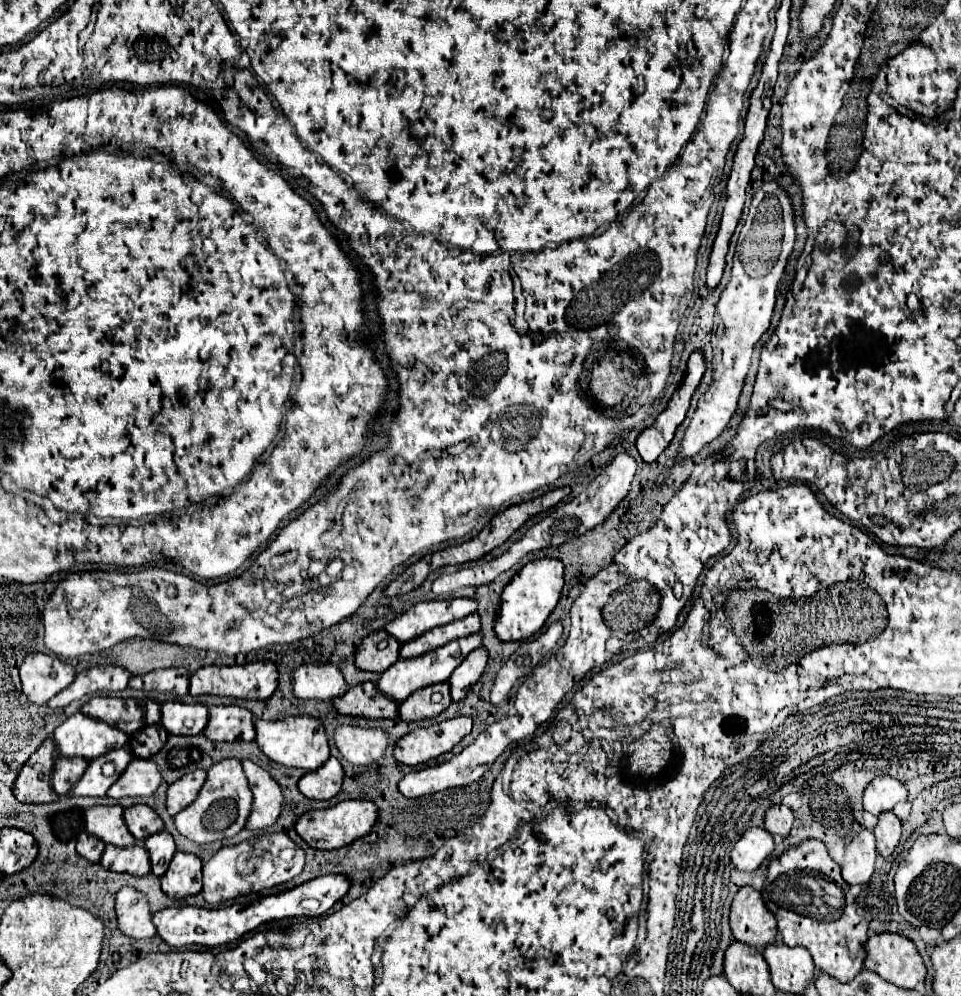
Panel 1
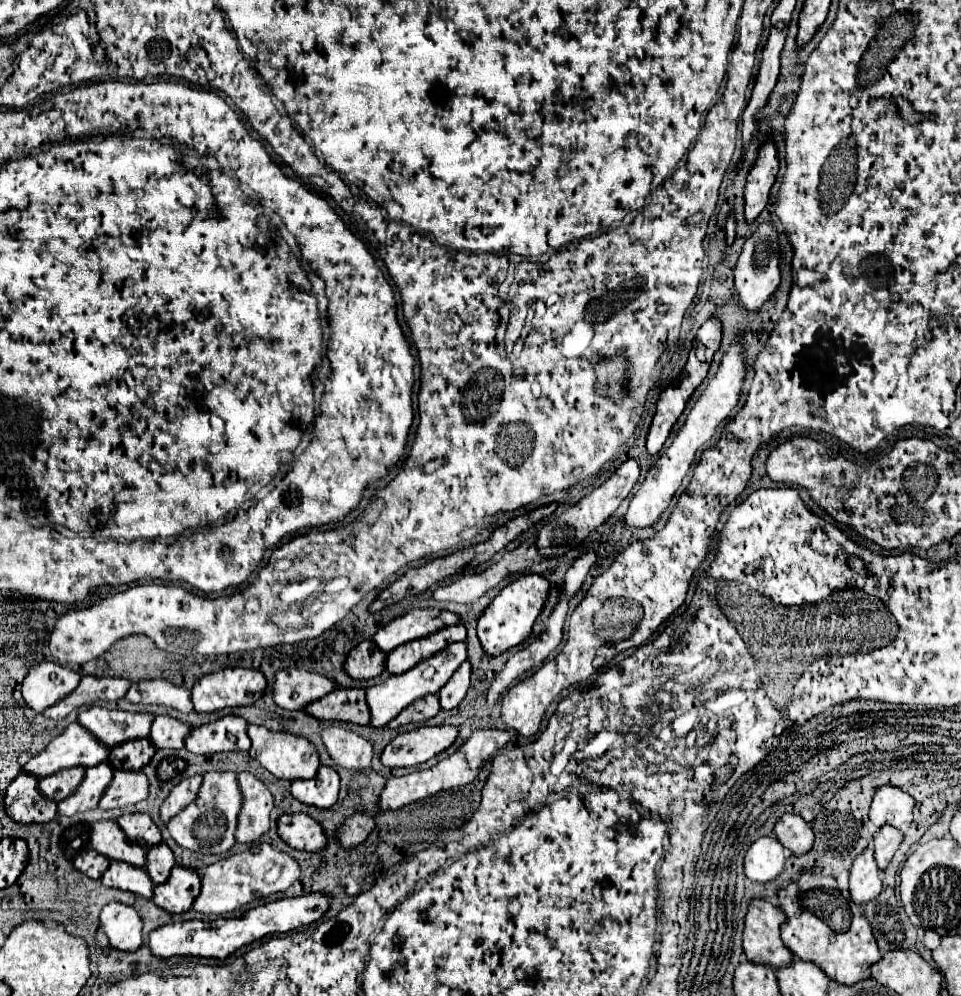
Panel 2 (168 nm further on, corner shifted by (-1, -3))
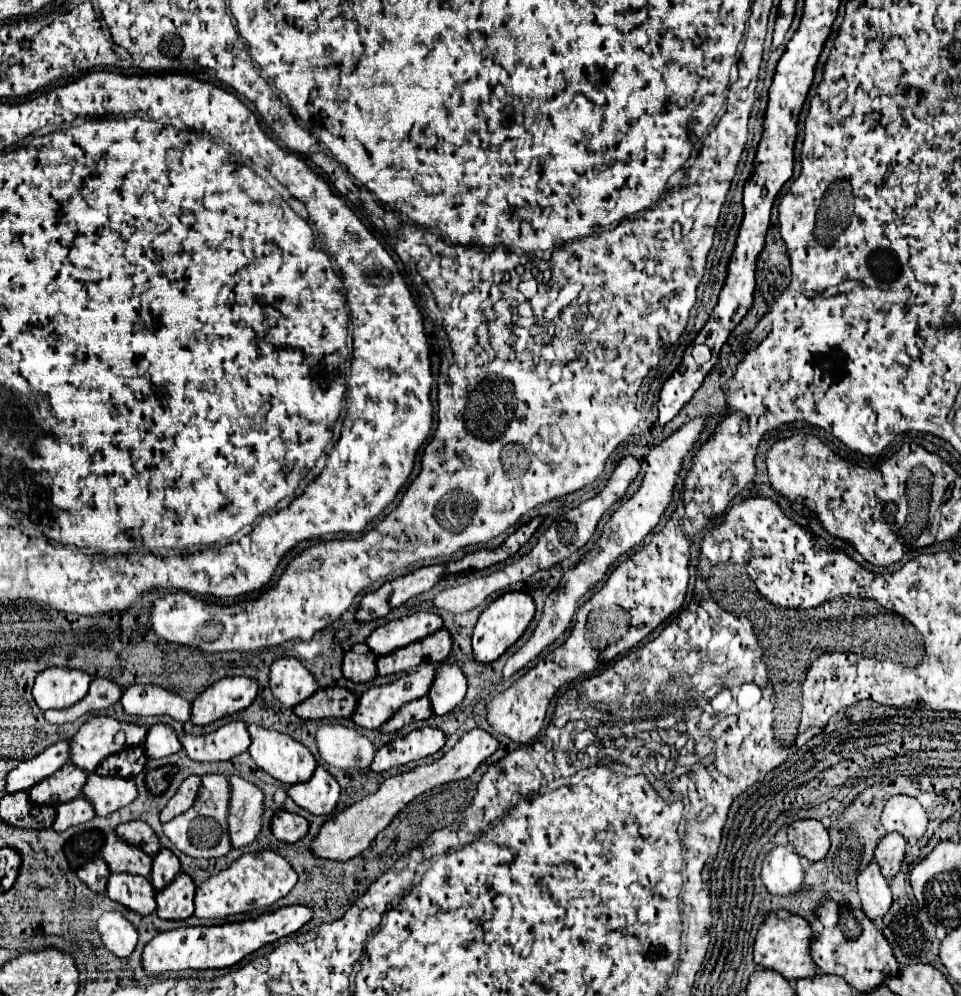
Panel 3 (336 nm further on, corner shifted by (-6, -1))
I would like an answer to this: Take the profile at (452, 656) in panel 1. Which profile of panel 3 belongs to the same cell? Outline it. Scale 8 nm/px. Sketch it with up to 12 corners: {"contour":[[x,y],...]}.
{"contour":[[420,664],[390,684],[360,696],[352,720],[380,728],[410,700],[432,688],[436,670],[448,664]]}

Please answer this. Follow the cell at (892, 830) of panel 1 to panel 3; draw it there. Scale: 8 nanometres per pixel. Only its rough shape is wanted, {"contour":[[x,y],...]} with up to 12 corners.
{"contour":[[886,834],[876,846],[876,858],[886,880],[900,870],[906,840]]}

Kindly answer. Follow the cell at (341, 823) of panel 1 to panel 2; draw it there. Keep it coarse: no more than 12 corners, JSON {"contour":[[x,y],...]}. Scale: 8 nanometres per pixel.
{"contour":[[283,814],[279,838],[295,850],[323,850],[325,834],[307,814]]}

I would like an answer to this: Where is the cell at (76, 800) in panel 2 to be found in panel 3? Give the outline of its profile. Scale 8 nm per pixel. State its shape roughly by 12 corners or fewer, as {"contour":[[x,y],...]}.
{"contour":[[90,800],[58,804],[52,828],[62,832],[94,818]]}

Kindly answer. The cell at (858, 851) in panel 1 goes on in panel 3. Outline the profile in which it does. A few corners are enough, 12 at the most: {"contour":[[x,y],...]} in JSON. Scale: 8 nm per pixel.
{"contour":[[876,862],[858,876],[858,896],[870,920],[892,904],[886,878]]}

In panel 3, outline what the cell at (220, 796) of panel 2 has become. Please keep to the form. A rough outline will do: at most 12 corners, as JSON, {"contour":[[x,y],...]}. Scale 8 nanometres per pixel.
{"contour":[[202,776],[192,808],[164,824],[192,858],[232,850],[228,778]]}

